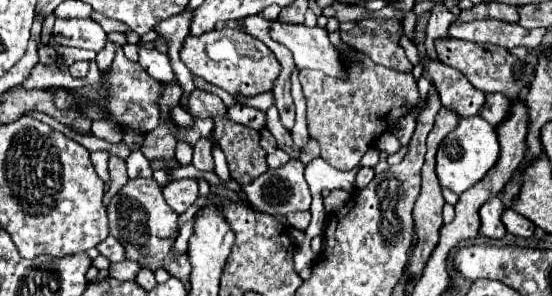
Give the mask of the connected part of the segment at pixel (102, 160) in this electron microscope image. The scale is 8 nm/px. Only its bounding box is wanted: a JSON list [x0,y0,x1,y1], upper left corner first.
[90,151,110,184]

